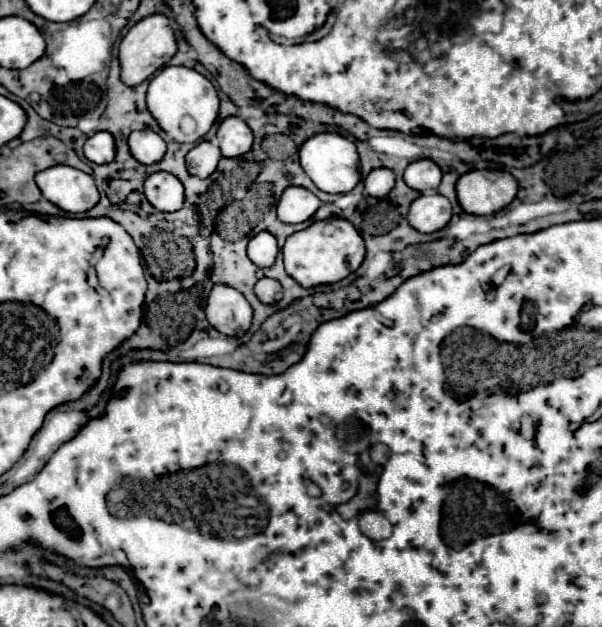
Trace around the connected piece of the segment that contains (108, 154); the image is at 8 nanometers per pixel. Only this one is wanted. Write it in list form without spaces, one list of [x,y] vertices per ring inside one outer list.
[[[98,131],[92,137],[88,137],[88,141],[84,143],[84,155],[86,159],[90,159],[92,163],[110,163],[114,159],[116,153],[116,143],[114,137],[106,131]]]

